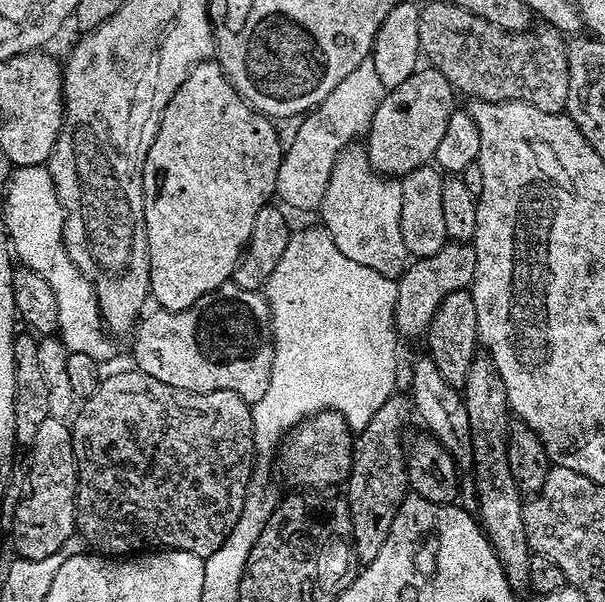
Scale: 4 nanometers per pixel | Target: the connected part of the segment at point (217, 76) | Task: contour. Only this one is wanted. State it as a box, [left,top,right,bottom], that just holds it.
[144,60,282,310]

